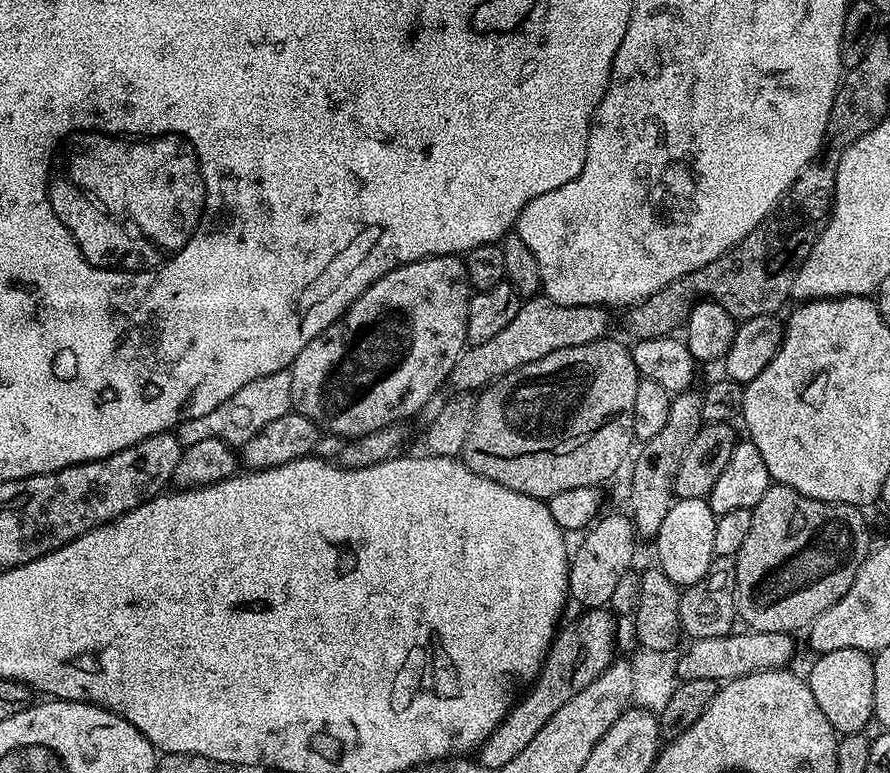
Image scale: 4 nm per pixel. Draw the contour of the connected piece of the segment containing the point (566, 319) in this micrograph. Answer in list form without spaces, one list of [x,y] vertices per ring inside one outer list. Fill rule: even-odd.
[[[543,294],[525,299],[521,303],[518,314],[514,314],[514,322],[510,322],[510,326],[505,326],[500,333],[494,334],[490,342],[465,347],[452,371],[451,387],[472,388],[475,384],[484,386],[499,380],[507,372],[513,372],[530,362],[538,362],[546,358],[546,354],[554,354],[558,350],[576,346],[586,346],[593,344],[595,340],[605,339],[609,335],[608,316],[610,316],[609,309],[594,304],[562,306]]]

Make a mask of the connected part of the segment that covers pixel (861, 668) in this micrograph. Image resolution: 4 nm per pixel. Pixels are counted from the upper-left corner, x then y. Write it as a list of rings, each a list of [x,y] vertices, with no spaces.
[[[843,648],[819,653],[815,657],[812,669],[806,672],[810,694],[818,702],[826,722],[840,736],[849,736],[855,732],[864,732],[867,724],[873,723],[874,717],[874,666],[872,656],[860,648]]]

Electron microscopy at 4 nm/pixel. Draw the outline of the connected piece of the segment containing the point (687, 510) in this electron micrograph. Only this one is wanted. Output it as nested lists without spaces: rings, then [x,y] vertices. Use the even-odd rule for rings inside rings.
[[[686,498],[676,500],[662,521],[654,537],[658,566],[678,586],[698,582],[706,570],[710,570],[714,559],[713,532],[716,515],[710,510],[707,499]]]

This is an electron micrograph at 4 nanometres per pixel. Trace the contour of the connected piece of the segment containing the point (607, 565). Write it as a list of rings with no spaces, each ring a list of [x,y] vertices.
[[[608,516],[598,524],[593,523],[583,533],[584,541],[571,553],[568,566],[568,594],[573,601],[576,599],[581,604],[581,609],[604,608],[611,605],[612,595],[622,579],[622,574],[626,574],[633,567],[634,527],[633,521],[625,516]]]

